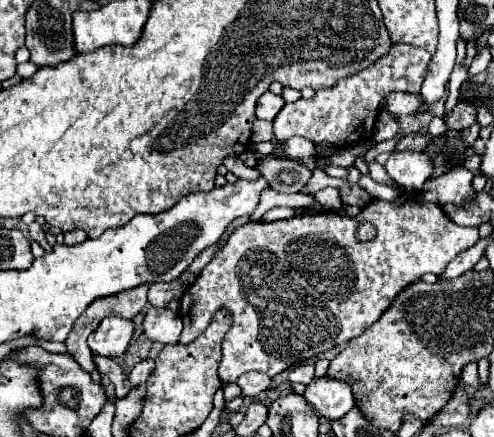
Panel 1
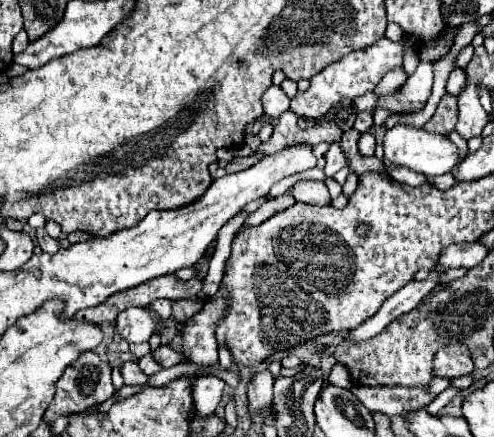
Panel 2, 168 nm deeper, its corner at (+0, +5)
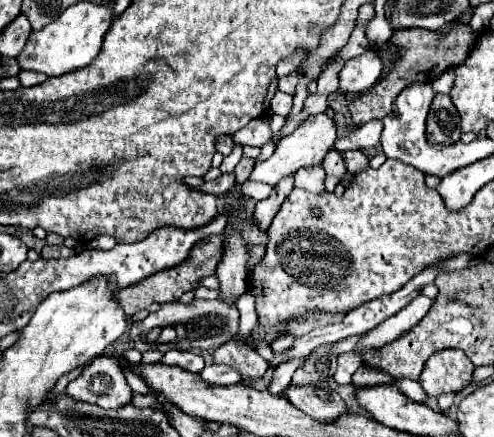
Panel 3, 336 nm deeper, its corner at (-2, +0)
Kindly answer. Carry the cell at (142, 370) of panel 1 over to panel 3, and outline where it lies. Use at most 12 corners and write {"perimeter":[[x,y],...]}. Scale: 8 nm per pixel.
{"perimeter":[[171,349],[161,359],[163,365],[183,367],[199,373],[205,363],[201,355]]}

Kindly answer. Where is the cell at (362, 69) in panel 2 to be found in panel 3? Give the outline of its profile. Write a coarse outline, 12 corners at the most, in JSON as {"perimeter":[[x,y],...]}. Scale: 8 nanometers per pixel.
{"perimeter":[[375,49],[349,59],[339,73],[343,95],[367,93],[383,73]]}

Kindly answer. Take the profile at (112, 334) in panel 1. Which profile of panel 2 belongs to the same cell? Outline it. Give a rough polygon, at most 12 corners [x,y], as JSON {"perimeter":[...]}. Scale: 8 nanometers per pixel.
{"perimeter":[[129,308],[117,316],[127,342],[149,342],[165,320],[147,308]]}

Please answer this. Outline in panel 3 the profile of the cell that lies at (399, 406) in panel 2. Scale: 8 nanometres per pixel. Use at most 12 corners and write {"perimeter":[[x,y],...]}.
{"perimeter":[[417,381],[393,383],[405,397],[425,403],[427,395]]}

